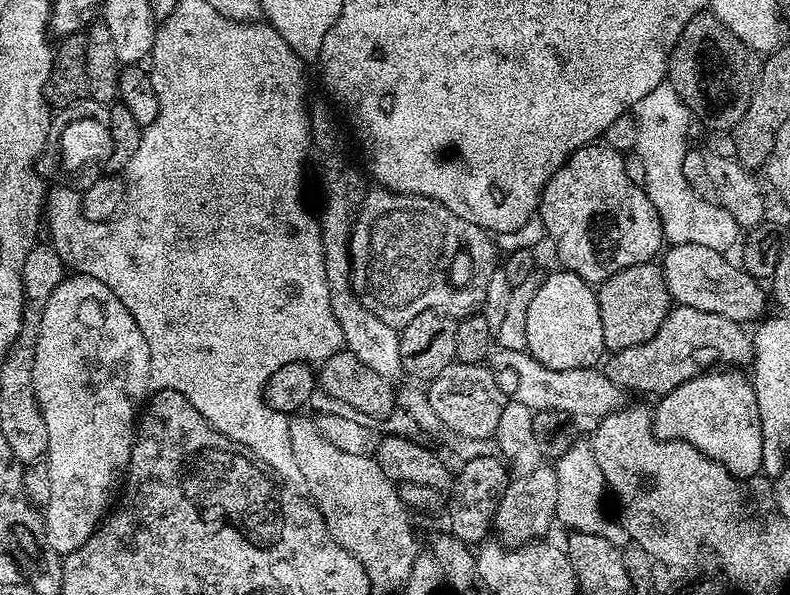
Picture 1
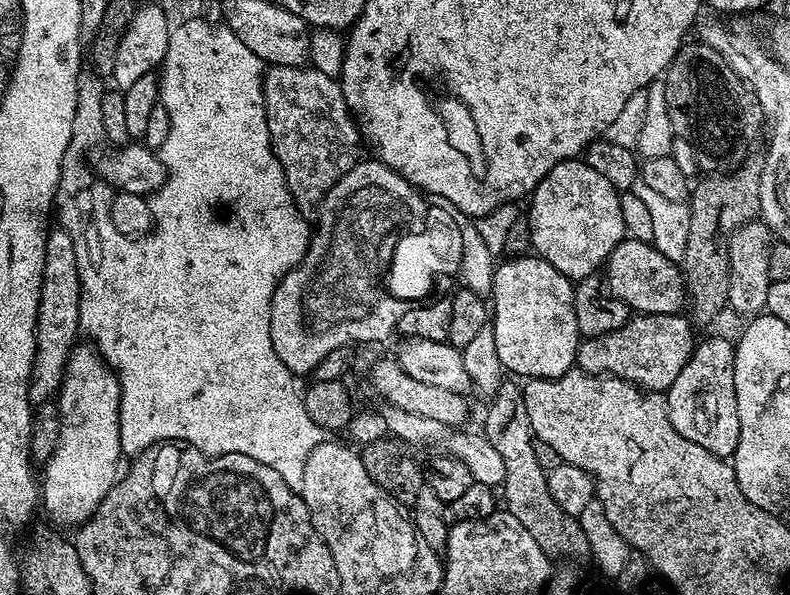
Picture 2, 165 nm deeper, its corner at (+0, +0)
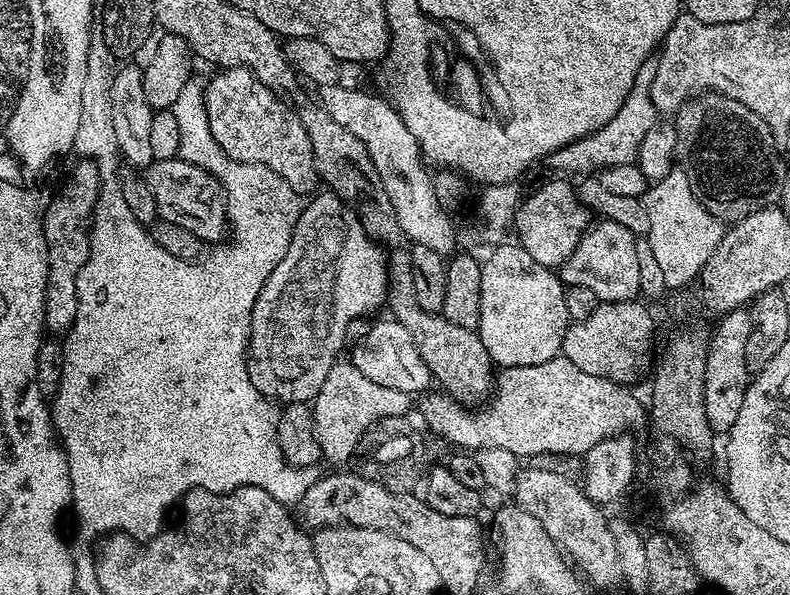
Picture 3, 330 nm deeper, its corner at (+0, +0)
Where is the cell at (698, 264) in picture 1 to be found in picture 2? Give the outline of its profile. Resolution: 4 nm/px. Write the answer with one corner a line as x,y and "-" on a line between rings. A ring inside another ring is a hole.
631,238
623,239
608,255
602,268
603,272
607,291
627,304
633,313
674,316
683,309
680,307
685,307
686,289
681,265
666,258
651,243

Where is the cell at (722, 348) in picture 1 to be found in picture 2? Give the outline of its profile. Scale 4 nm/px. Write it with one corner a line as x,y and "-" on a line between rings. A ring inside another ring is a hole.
684,314
633,315
618,330
581,339
576,351
575,367
582,372
611,374
620,380
629,380
636,387
649,392
667,393
674,378
682,374
682,366
686,366
686,362
692,357
694,339
692,340
691,326
693,327
689,317

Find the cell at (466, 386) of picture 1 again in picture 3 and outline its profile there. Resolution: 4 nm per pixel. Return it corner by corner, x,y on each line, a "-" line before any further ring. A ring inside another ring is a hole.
346,360
336,363
326,376
312,409
315,414
315,436
321,455
332,462
348,463
355,457
365,432
383,420
401,419
410,408
411,393
391,390
366,378
357,367

